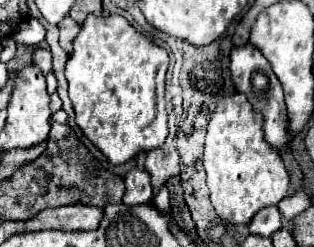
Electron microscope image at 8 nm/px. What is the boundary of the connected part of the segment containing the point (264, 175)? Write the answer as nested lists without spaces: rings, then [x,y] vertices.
[[[241,92],[225,96],[217,104],[207,126],[203,166],[217,214],[235,224],[249,224],[261,208],[277,206],[289,188],[289,174],[283,158],[265,142],[263,114],[255,112]]]

